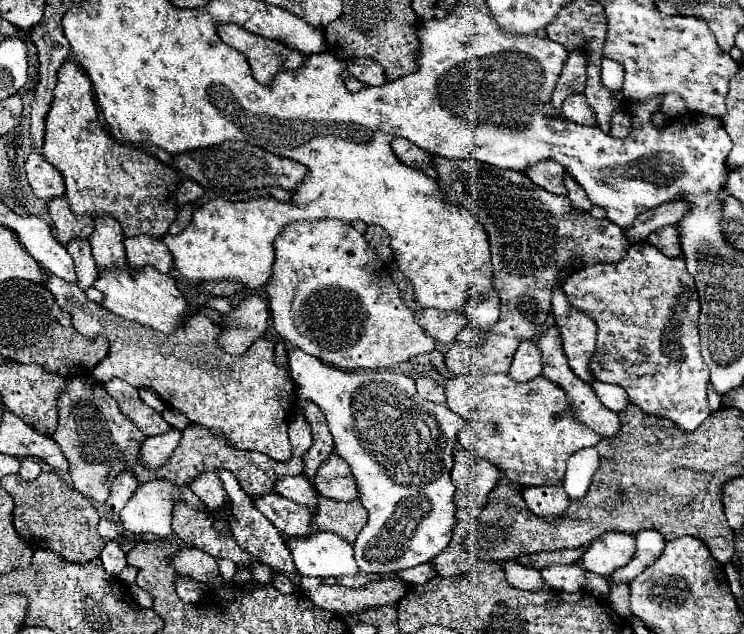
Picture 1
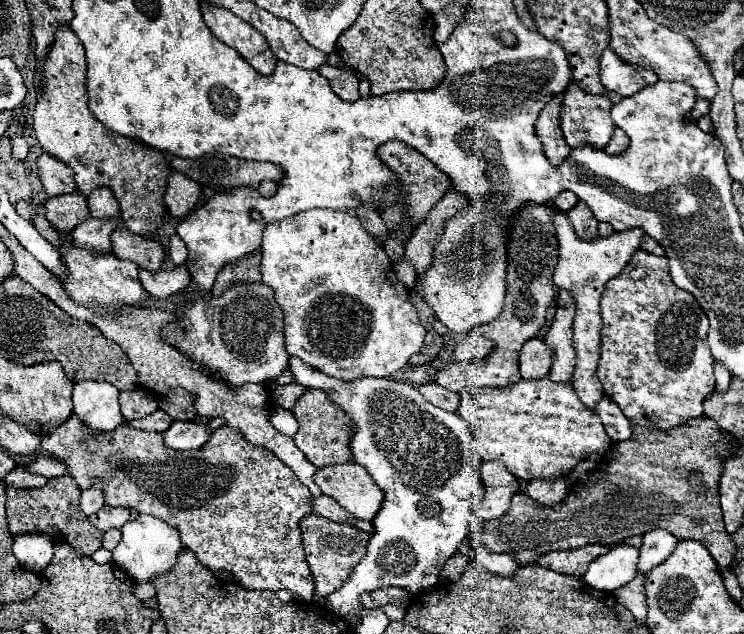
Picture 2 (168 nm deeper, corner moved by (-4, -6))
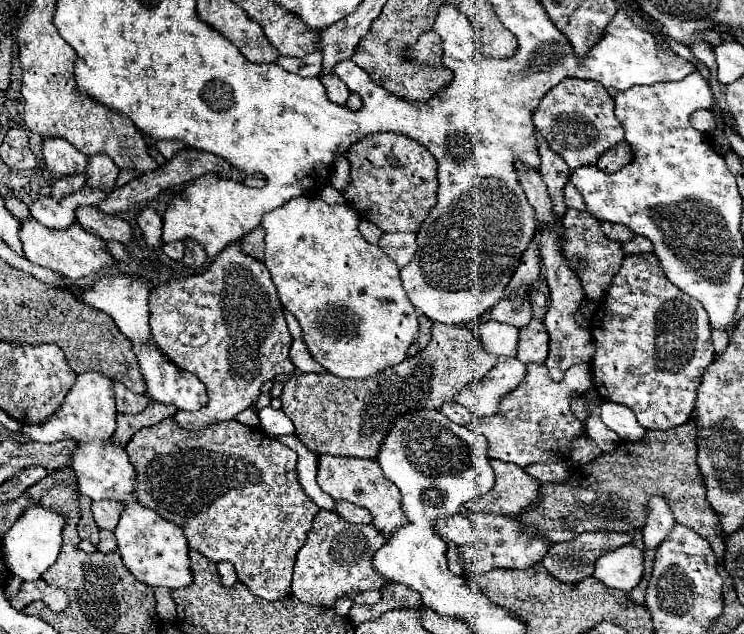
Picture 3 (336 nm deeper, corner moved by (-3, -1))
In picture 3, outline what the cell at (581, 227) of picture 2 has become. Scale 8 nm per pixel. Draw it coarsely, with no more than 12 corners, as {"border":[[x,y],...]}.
{"border":[[567,210],[565,254],[587,262],[579,280],[601,300],[623,262],[599,220]]}

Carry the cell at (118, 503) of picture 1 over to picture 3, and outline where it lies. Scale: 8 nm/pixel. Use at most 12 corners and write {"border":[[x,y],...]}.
{"border":[[119,500],[91,504],[101,530],[115,530],[123,508]]}

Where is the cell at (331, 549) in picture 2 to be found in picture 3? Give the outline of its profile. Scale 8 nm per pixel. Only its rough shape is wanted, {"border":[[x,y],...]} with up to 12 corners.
{"border":[[319,510],[297,552],[293,594],[331,608],[379,590],[385,538]]}

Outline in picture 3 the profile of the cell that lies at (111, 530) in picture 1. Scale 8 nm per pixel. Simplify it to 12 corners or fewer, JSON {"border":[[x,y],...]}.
{"border":[[101,530],[97,544],[99,552],[113,552],[117,548],[115,534]]}

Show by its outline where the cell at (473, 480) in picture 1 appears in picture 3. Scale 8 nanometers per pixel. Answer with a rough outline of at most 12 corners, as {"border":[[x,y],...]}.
{"border":[[491,460],[495,486],[469,512],[517,516],[539,482],[521,466]]}

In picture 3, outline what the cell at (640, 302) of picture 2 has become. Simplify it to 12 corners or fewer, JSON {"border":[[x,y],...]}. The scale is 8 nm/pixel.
{"border":[[655,254],[591,318],[593,384],[647,430],[691,418],[709,316]]}

